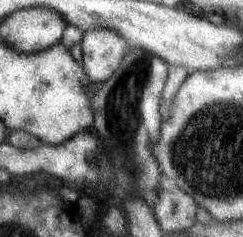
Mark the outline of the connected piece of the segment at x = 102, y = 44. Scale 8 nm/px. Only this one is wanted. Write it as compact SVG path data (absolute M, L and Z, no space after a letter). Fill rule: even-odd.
M94 28L83 33L82 67L92 85L105 82L120 67L129 45L114 30Z

